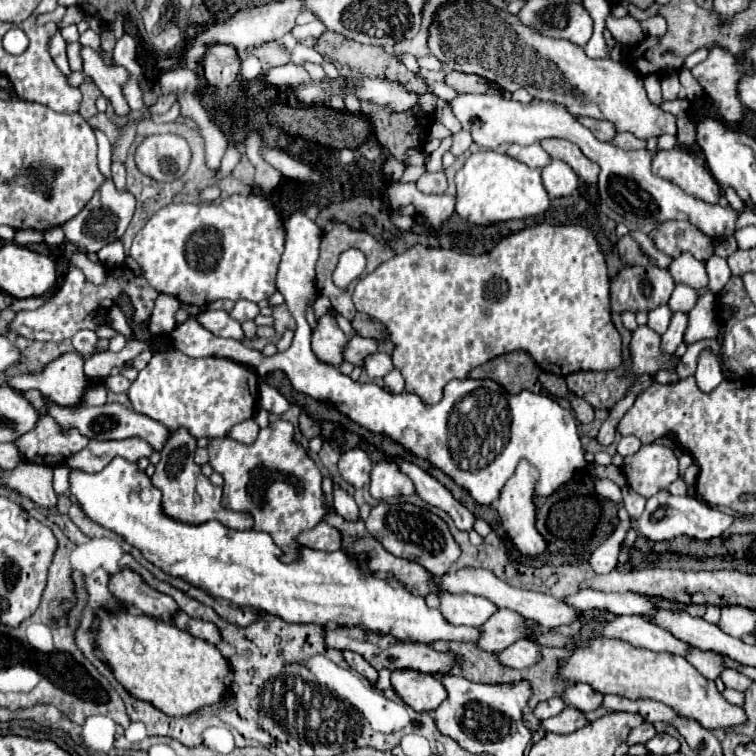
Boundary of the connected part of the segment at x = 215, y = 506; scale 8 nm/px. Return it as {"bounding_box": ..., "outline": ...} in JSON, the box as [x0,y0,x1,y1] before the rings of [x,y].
{"bounding_box":[152,428,252,528],"outline":[[[188,428],[170,430],[168,440],[160,452],[162,460],[156,464],[156,472],[152,476],[152,484],[158,490],[162,490],[164,514],[186,524],[204,524],[210,520],[218,520],[226,528],[252,528],[252,518],[248,514],[228,510],[220,504],[222,488],[210,484],[210,480],[200,472],[200,466],[194,462],[194,452],[196,452],[196,438],[188,432]]]}

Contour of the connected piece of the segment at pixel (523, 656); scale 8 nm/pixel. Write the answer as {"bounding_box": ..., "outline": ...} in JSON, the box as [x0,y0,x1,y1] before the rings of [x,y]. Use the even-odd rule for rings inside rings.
{"bounding_box":[496,638,540,668],"outline":[[[522,638],[522,640],[516,640],[514,644],[510,644],[508,648],[496,652],[496,658],[502,666],[528,668],[540,660],[540,648],[538,648],[538,644]]]}

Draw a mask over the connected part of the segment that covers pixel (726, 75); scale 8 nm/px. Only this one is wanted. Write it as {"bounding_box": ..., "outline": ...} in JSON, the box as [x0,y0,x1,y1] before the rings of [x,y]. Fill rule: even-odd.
{"bounding_box":[692,46,742,122],"outline":[[[716,46],[710,50],[704,62],[692,68],[692,76],[712,98],[718,114],[726,122],[742,120],[742,102],[736,94],[736,78],[740,78],[740,66],[736,66],[736,56]]]}

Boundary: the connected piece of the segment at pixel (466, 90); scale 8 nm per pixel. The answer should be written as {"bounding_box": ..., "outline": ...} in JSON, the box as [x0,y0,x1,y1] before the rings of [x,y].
{"bounding_box":[444,72,490,94],"outline":[[[450,72],[444,82],[452,86],[458,94],[483,94],[490,90],[489,82],[476,74]]]}

